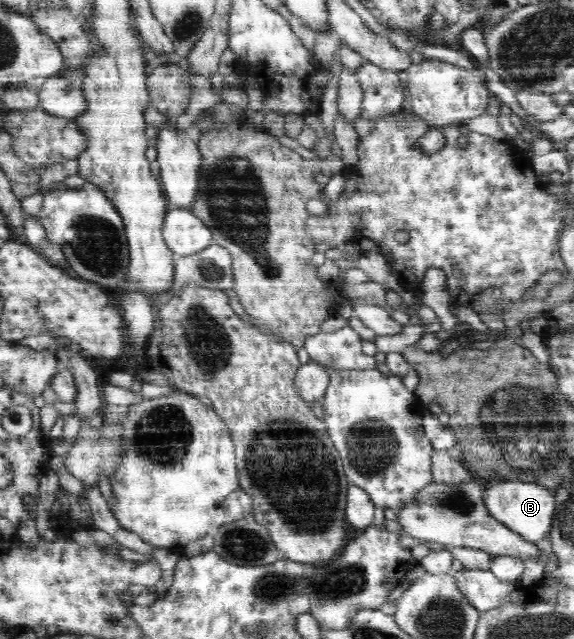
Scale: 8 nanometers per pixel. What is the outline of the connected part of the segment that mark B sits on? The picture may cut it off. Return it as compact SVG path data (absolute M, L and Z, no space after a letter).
M490 480L484 484L484 504L490 515L510 530L517 532L526 542L540 542L549 536L556 508L555 493L540 484L520 480Z

